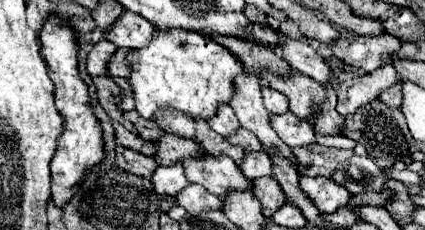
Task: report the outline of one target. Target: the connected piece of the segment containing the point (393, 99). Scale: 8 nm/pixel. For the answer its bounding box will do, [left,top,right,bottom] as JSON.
[380,83,402,107]

